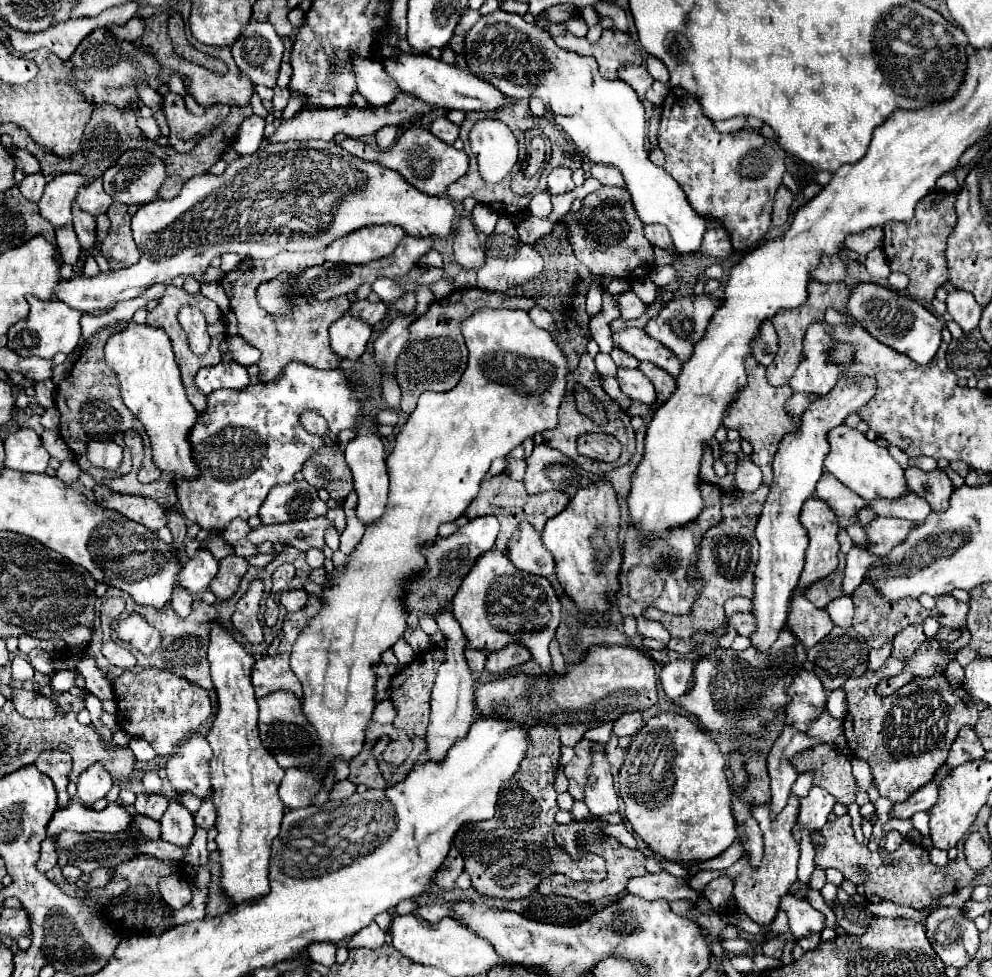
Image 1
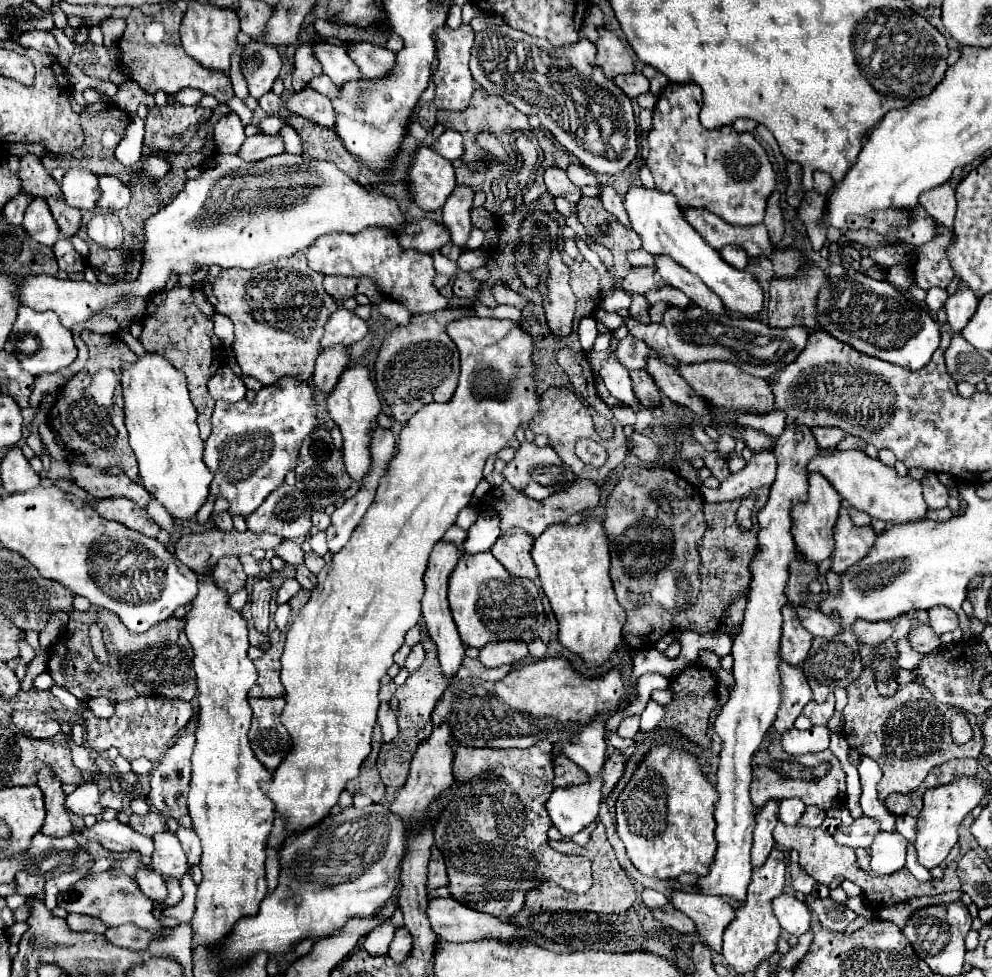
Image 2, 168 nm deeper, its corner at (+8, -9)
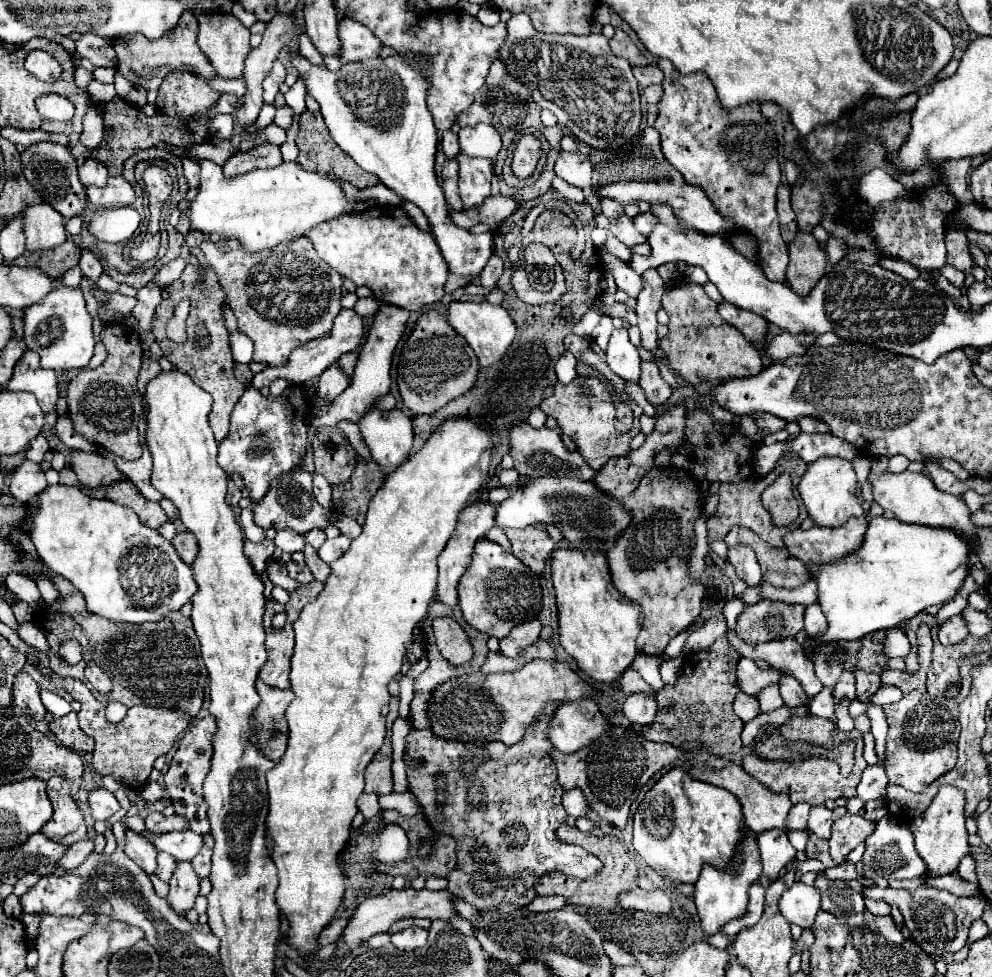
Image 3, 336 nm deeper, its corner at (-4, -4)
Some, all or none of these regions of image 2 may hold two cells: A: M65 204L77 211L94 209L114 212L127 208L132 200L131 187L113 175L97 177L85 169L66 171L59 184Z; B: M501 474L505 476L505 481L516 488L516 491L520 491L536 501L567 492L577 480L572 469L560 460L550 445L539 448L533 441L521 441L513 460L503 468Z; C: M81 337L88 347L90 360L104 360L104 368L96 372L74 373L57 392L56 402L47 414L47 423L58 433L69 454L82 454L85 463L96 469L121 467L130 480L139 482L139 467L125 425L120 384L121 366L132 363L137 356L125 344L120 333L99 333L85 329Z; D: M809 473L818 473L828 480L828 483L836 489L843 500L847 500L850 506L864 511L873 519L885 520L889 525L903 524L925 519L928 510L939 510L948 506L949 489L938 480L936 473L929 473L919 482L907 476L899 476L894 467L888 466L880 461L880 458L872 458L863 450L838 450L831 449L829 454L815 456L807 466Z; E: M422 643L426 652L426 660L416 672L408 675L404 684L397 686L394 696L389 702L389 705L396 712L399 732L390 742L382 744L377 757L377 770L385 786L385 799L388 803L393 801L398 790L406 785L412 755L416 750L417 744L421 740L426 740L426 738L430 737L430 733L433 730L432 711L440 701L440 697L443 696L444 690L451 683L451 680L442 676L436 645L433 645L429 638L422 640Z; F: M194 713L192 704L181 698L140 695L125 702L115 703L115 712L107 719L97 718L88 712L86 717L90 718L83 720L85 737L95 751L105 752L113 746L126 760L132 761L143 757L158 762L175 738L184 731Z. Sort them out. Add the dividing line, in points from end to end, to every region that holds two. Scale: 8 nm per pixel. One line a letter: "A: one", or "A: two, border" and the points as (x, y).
A: two, border (99, 177), (98, 185), (101, 194), (97, 204), (98, 209)
B: one
C: one
D: two, border (921, 482), (920, 486), (924, 503), (929, 509)
E: one
F: one

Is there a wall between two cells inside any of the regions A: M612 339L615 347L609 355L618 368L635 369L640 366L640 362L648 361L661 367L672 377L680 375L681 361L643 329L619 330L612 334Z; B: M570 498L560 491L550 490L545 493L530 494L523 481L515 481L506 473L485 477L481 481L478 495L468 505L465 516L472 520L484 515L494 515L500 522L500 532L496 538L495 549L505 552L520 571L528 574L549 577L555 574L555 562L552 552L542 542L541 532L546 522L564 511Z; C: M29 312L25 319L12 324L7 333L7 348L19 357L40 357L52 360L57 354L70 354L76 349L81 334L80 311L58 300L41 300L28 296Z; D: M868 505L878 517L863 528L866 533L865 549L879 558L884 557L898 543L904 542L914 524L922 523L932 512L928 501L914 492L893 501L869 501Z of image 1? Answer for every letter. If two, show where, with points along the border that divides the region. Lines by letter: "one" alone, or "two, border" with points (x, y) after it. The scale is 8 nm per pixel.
A: two, border (615, 346), (625, 350), (640, 361)
B: two, border (540, 532), (528, 521), (521, 521), (512, 532), (505, 552)
C: one
D: two, border (878, 516), (902, 517), (910, 520), (913, 524)

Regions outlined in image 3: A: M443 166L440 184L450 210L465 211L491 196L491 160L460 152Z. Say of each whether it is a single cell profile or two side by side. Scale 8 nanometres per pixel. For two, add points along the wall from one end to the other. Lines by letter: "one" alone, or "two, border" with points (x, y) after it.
A: two, border (455, 157), (458, 174), (458, 193), (464, 208)

